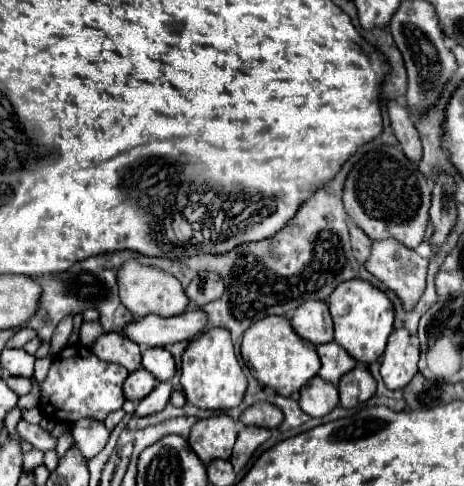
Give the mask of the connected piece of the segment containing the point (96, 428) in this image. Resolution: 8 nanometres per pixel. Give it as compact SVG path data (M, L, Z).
M94 418L78 420L72 426L72 434L74 434L76 446L80 448L80 452L84 452L88 460L96 456L108 442L108 428L104 426L104 422L94 420Z

